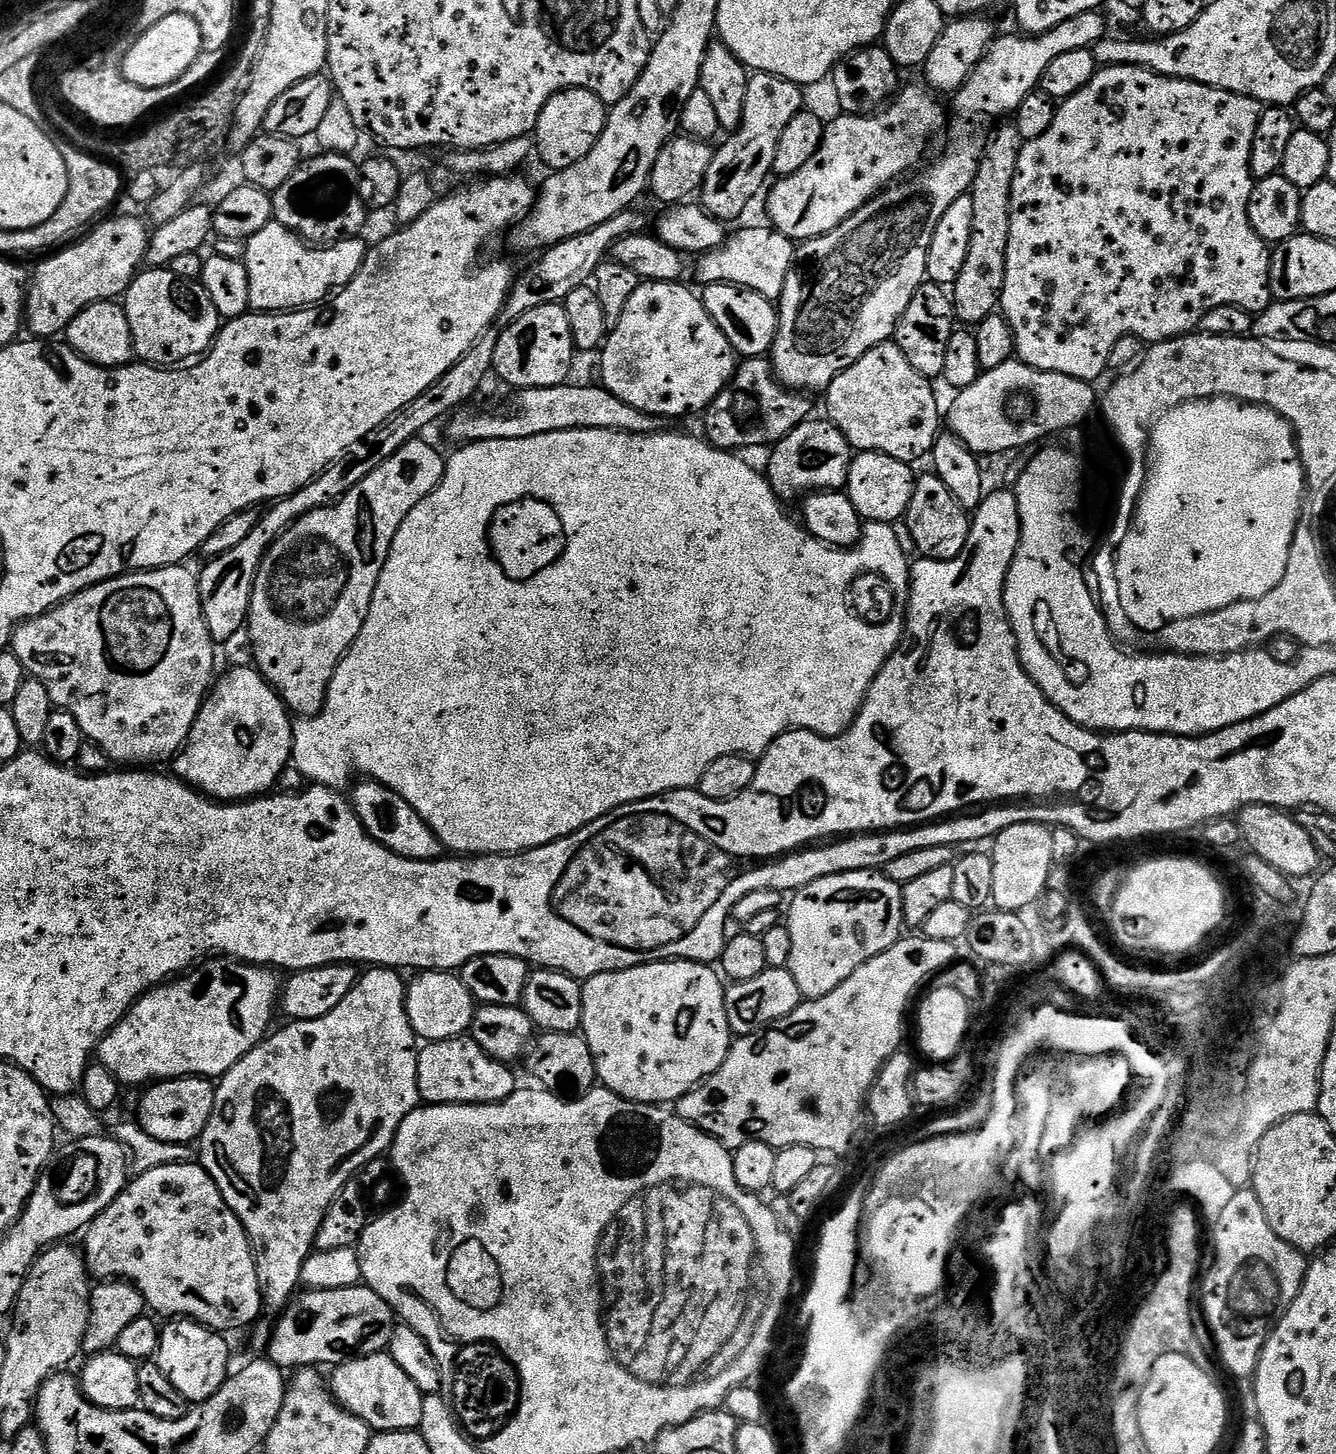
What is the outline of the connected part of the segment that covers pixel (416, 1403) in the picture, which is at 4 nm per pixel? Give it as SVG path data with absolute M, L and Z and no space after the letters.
M375 1352L372 1356L358 1356L355 1360L347 1360L344 1364L335 1365L333 1372L336 1373L330 1376L330 1391L335 1396L336 1402L350 1414L362 1418L362 1422L366 1422L369 1428L377 1433L411 1432L419 1429L425 1393L420 1392L418 1386L410 1382L410 1378L406 1378L402 1366L398 1366L398 1362L394 1362L392 1356L384 1352Z

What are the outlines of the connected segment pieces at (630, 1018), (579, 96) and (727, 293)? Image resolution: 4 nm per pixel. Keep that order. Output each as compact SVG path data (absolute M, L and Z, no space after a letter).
M656 960L653 964L639 964L621 972L603 972L592 976L582 984L582 1035L590 1046L590 1054L594 1058L597 1081L612 1092L617 1092L623 1100L633 1100L639 1104L672 1106L691 1092L696 1085L702 1083L707 1076L713 1076L727 1058L732 1048L733 1035L730 1022L726 1018L726 1002L724 1001L725 981L715 967L699 964L693 960Z
M575 86L557 91L548 101L543 101L536 117L534 129L534 152L548 170L559 170L582 162L598 142L604 129L606 105L593 92Z
M705 284L702 288L704 309L710 314L712 321L726 334L730 346L741 357L767 357L772 351L772 343L776 341L780 313L777 305L749 288L733 284Z

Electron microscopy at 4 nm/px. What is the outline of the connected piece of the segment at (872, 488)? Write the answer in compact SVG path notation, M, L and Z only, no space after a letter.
M856 452L852 458L846 495L854 502L861 521L873 524L895 525L896 520L903 521L908 515L910 498L914 498L914 486L918 479L913 465L898 458L890 458L881 452Z

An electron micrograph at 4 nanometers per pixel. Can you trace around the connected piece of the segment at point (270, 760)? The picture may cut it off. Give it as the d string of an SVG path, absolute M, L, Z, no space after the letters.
M255 667L232 668L215 681L214 687L204 697L198 718L178 755L175 757L175 775L185 784L221 802L243 802L271 793L276 779L292 760L292 726L289 709L276 689L264 679Z

